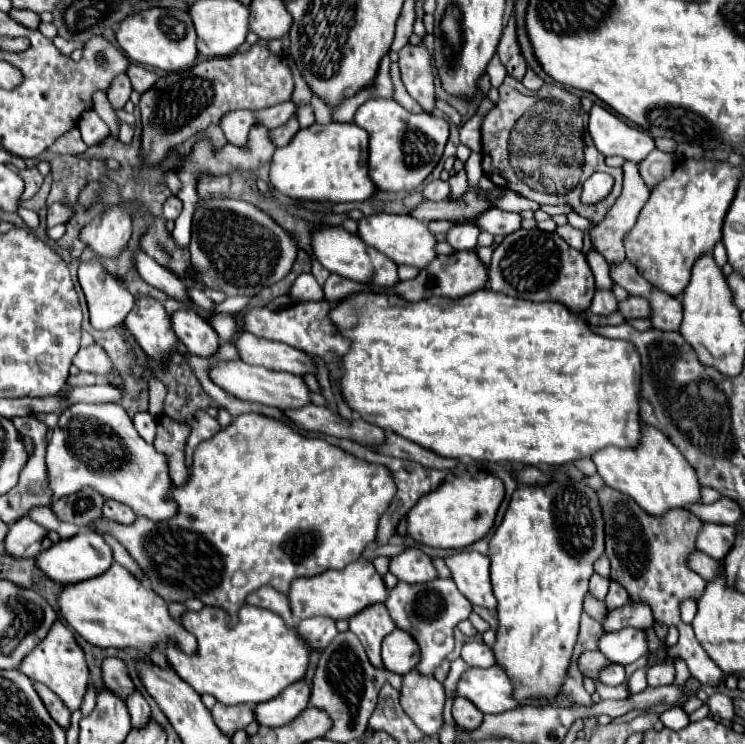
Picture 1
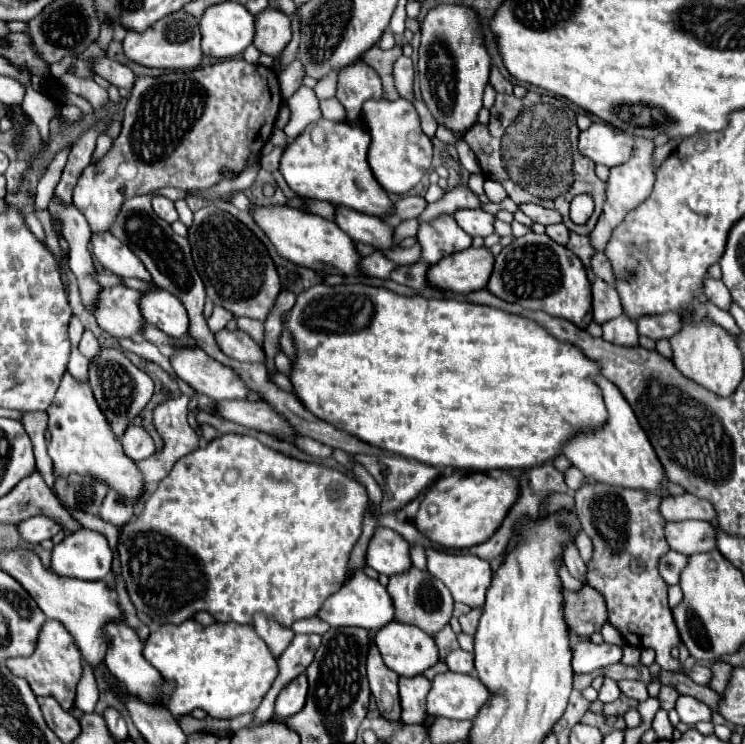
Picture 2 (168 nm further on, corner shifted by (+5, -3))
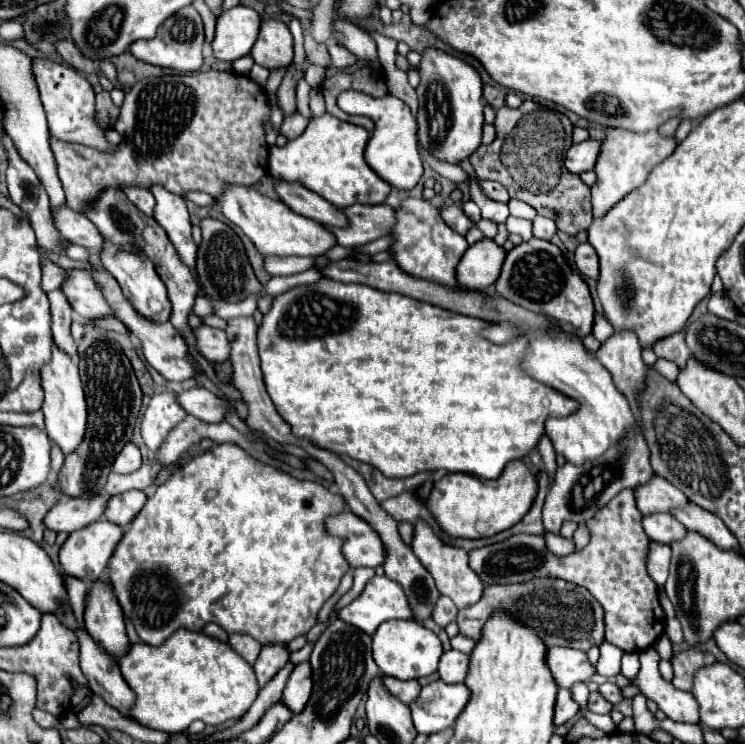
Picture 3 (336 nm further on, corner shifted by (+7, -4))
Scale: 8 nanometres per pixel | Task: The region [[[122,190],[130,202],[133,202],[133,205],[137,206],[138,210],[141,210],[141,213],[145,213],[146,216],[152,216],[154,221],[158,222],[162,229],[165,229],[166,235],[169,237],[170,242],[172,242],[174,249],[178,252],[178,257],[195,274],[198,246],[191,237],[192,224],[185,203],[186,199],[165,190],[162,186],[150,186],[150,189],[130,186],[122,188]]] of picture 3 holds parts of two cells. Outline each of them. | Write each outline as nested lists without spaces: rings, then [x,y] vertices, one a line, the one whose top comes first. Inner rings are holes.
[[[130,186],[122,188],[122,190],[124,194],[126,194],[126,197],[129,198],[130,202],[133,202],[133,205],[137,206],[138,210],[141,210],[141,213],[153,217],[156,201],[150,189]]]
[[[150,186],[156,205],[154,206],[154,221],[165,229],[178,257],[195,274],[198,246],[191,237],[192,224],[186,207],[186,199],[169,192],[162,186]]]

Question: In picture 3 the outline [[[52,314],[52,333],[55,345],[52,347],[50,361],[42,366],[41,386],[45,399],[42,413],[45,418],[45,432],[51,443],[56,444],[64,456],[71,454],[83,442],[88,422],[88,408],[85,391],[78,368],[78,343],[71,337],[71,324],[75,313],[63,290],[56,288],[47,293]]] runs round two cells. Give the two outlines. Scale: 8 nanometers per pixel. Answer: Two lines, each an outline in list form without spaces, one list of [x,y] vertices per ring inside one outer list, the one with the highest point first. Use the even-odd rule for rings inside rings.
[[[56,288],[47,293],[52,314],[52,333],[55,345],[69,355],[73,361],[78,359],[78,343],[71,337],[71,324],[75,313],[63,290]]]
[[[53,345],[50,361],[42,366],[40,379],[45,396],[41,407],[45,418],[45,432],[50,442],[56,444],[64,456],[67,456],[77,450],[77,447],[85,439],[88,422],[87,401],[78,363],[56,345]]]

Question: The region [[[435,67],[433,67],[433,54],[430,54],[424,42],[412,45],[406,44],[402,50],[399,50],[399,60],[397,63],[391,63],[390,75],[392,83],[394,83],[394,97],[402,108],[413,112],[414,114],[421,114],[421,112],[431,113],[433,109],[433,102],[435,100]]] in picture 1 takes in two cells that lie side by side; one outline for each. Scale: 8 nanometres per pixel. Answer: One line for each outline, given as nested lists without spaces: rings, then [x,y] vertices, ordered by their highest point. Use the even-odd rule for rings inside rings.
[[[424,42],[417,46],[409,43],[399,50],[397,65],[406,90],[426,113],[431,113],[434,110],[436,78],[433,54],[430,54]]]
[[[391,63],[390,75],[392,77],[392,83],[394,83],[393,100],[396,100],[396,102],[398,102],[402,108],[408,110],[408,112],[413,112],[414,114],[425,112],[424,108],[421,108],[418,102],[416,102],[416,100],[411,97],[408,90],[406,90],[397,63]]]

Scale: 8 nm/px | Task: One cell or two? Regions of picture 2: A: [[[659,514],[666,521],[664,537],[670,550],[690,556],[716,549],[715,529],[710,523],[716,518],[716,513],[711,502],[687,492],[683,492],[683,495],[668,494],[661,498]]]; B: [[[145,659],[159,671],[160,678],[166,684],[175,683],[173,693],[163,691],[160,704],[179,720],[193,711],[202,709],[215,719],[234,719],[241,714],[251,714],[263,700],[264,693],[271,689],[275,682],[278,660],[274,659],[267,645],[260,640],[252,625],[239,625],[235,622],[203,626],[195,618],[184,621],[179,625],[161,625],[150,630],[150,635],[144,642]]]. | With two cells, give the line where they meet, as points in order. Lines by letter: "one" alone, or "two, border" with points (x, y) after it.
A: two, border (666, 522), (685, 519), (699, 519), (709, 522)
B: one

